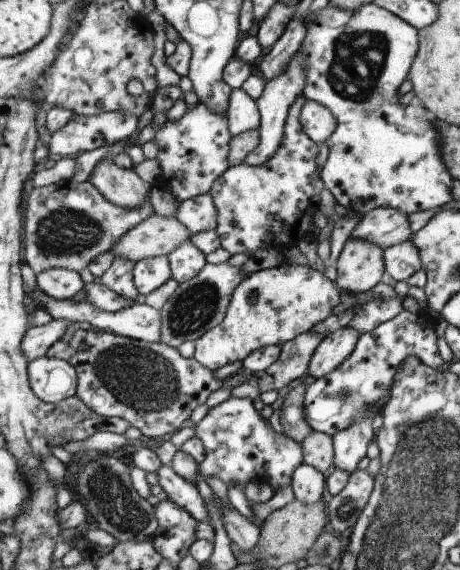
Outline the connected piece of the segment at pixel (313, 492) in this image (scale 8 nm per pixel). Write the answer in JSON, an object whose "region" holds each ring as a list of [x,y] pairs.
{"region":[[[303,462],[293,474],[295,498],[309,505],[320,502],[326,492],[327,477],[317,468]]]}

